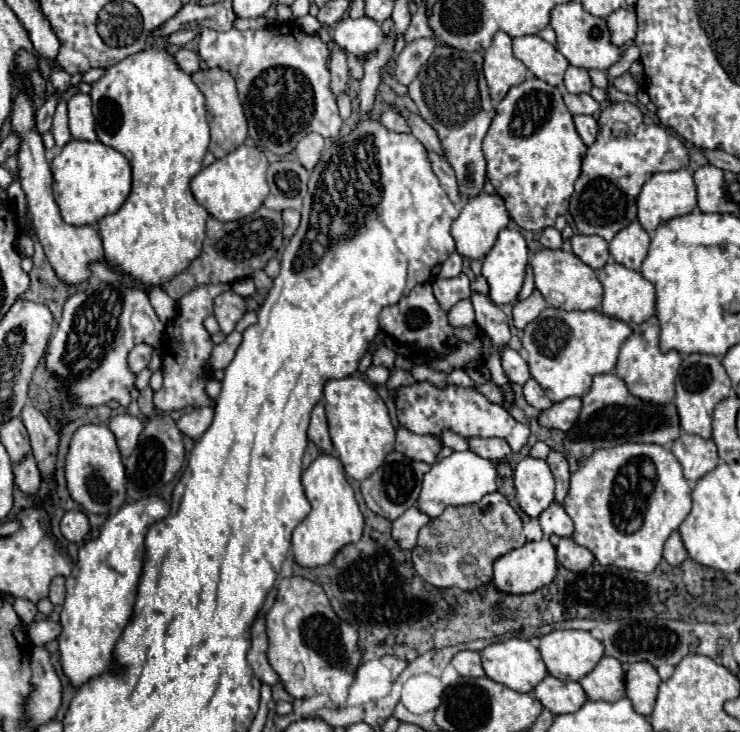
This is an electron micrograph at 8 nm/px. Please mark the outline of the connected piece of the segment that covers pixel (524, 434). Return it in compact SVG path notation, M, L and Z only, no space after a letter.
M416 382L410 386L400 386L394 390L396 394L396 408L398 408L398 422L402 428L422 434L422 436L436 436L442 438L444 430L452 430L464 438L484 436L484 438L506 438L512 452L518 452L528 436L530 430L526 424L516 422L510 412L498 404L492 404L484 394L480 394L476 388L458 388L458 386L444 386L438 388L430 382Z

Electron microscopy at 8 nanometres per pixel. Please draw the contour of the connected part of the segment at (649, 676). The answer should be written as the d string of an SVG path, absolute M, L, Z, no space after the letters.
M636 662L628 666L626 696L632 700L634 710L638 714L648 716L654 710L658 686L660 686L660 676L654 666L648 666L648 662Z

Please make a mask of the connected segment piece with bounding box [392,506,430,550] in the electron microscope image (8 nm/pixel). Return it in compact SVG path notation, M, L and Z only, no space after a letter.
M416 506L408 508L400 518L392 522L392 538L400 544L404 550L412 550L416 546L416 536L422 526L426 526L430 518L426 514L420 514Z

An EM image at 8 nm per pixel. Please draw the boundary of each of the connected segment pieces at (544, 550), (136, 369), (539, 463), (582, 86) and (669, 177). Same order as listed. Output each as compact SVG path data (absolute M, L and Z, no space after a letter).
M542 538L538 542L526 542L524 546L514 548L508 554L496 558L492 584L500 592L508 592L508 594L532 594L538 588L550 584L552 578L556 576L556 572L558 572L558 566L556 566L556 550L554 550L554 546L550 544L548 538Z
M138 344L130 350L128 354L128 368L132 374L140 374L148 362L150 362L150 354L152 354L152 348L148 344Z
M524 458L514 470L516 500L524 514L538 518L554 502L554 478L544 460Z
M570 66L564 74L564 86L568 92L572 94L582 94L582 92L590 92L592 88L592 82L590 82L590 76L588 76L588 70L584 68L576 68L576 66Z
M686 170L654 174L638 196L638 222L646 232L696 208L696 186Z

